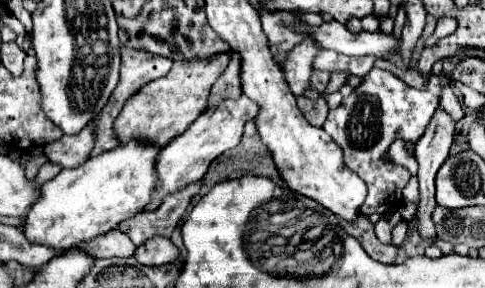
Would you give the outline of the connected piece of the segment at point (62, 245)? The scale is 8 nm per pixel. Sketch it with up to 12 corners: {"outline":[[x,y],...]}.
{"outline":[[137,141],[41,187],[23,233],[65,251],[141,211],[159,149]]}

